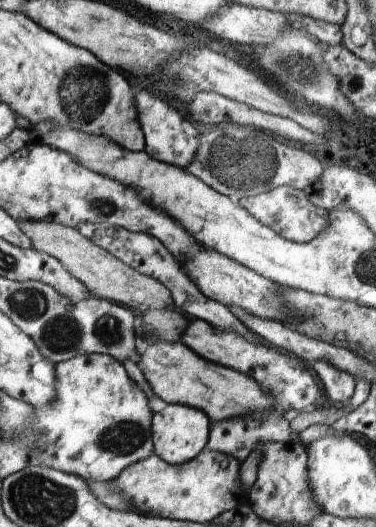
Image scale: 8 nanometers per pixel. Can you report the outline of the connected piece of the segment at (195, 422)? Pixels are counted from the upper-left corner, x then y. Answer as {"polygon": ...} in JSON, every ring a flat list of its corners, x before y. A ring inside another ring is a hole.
{"polygon":[[168,404,162,411,152,417,153,445,155,455,164,458,171,465,184,464,193,460,208,443,210,433,210,419,206,413,193,406,183,404]]}

